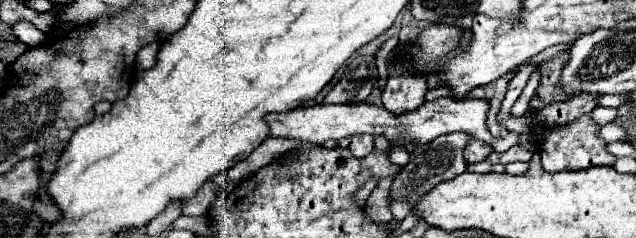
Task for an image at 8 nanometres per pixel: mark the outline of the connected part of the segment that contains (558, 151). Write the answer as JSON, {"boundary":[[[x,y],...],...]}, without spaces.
{"boundary":[[[583,114],[579,118],[575,118],[573,122],[557,128],[557,130],[547,130],[547,126],[535,122],[533,124],[535,132],[543,136],[543,140],[539,142],[539,154],[541,154],[541,166],[547,172],[559,172],[559,170],[583,170],[583,168],[591,168],[591,166],[613,166],[615,164],[615,156],[609,154],[605,150],[607,142],[603,138],[597,136],[599,132],[599,124],[591,118],[591,114]]]}

